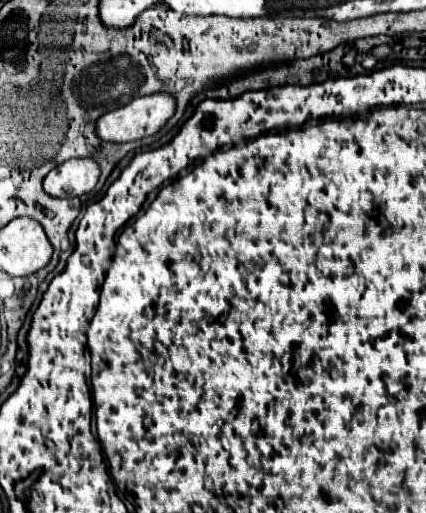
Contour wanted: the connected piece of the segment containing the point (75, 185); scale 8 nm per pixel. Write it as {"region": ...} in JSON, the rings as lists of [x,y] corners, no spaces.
{"region":[[[68,159],[44,177],[42,187],[50,197],[76,197],[90,193],[98,175],[100,169],[94,159]]]}

